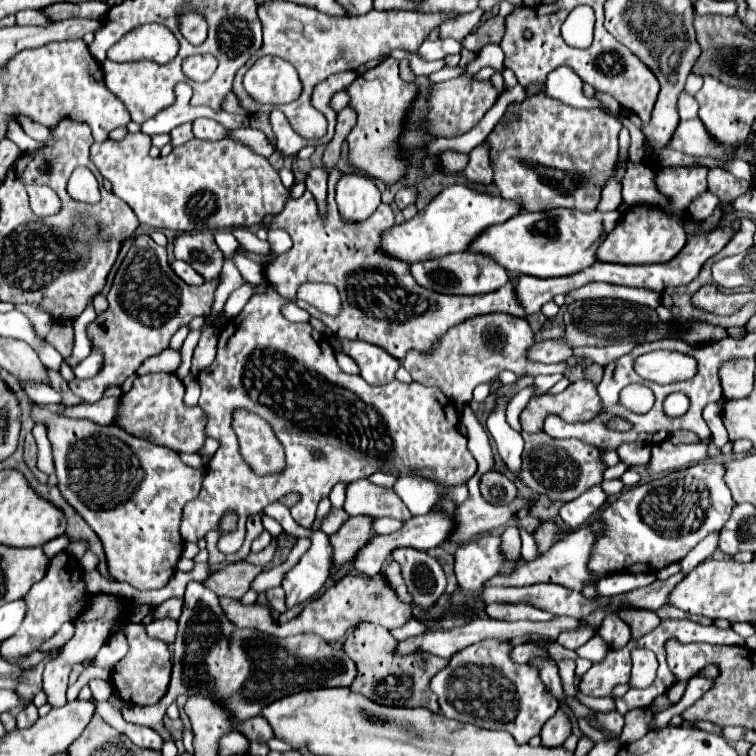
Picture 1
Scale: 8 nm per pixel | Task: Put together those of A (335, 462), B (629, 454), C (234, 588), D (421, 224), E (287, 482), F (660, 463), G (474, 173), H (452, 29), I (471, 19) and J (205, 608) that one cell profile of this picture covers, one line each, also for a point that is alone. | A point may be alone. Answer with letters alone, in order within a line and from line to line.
A E
B
C
D
F
G
H I
J

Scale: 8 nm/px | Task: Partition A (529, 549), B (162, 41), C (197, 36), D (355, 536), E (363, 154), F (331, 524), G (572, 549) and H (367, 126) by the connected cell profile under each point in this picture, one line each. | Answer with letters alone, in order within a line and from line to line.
A
B
C
D
E H
F
G

